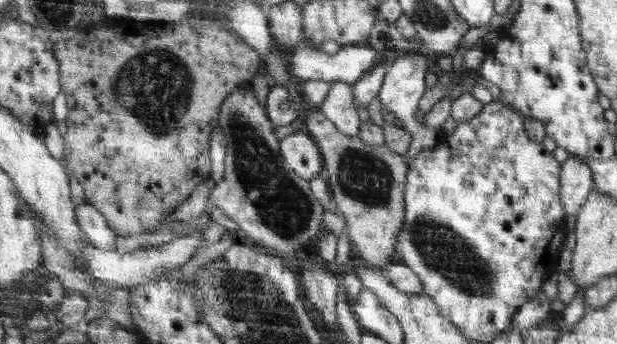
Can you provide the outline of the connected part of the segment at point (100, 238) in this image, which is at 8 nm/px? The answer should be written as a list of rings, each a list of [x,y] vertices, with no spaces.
[[[90,204],[80,206],[78,218],[80,218],[80,226],[84,228],[92,246],[98,246],[100,250],[108,250],[108,252],[118,248],[120,234],[108,224],[106,216],[102,212],[98,212],[94,206],[90,206]]]

